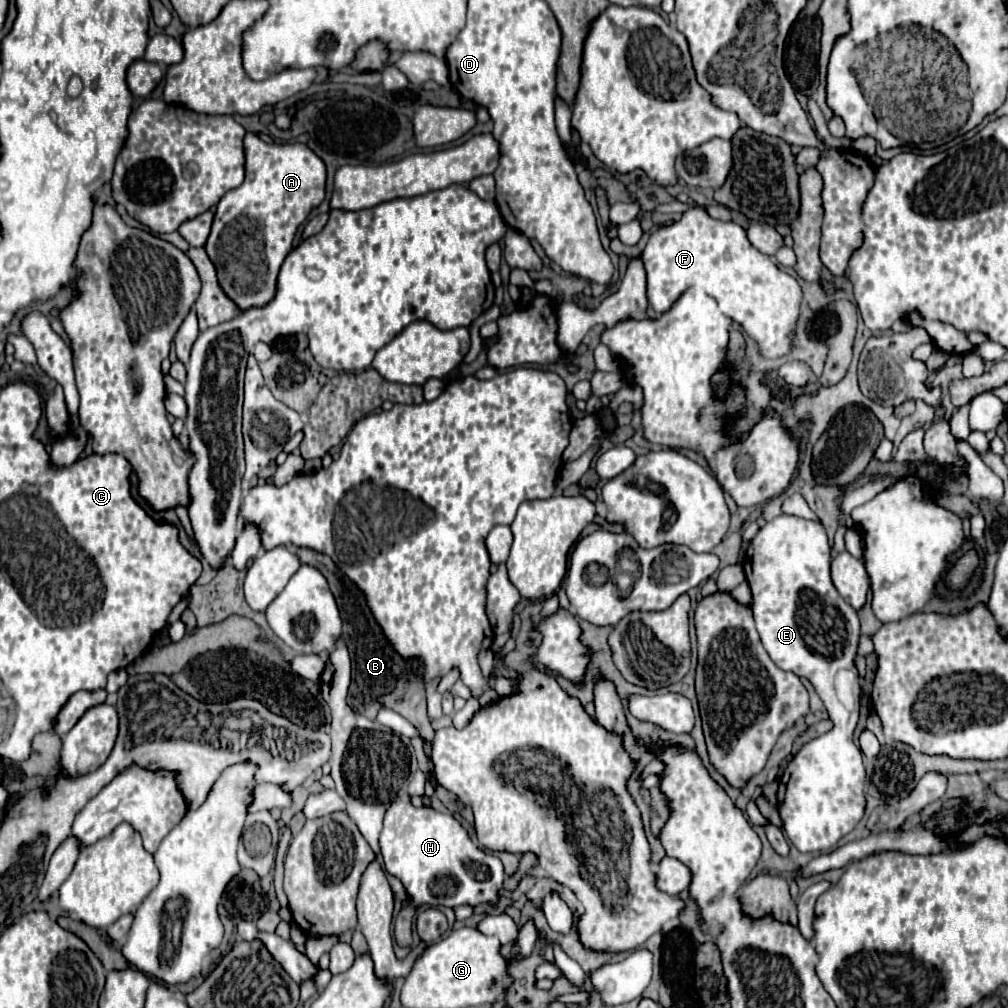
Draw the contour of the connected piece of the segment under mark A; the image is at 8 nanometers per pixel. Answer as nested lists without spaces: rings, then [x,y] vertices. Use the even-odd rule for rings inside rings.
[[[247,134],[245,136],[245,180],[239,188],[233,188],[229,190],[217,204],[217,210],[215,210],[215,218],[213,218],[213,228],[209,232],[209,238],[205,242],[205,252],[209,256],[209,260],[215,264],[217,268],[217,280],[221,284],[221,290],[235,302],[235,306],[241,310],[241,312],[247,312],[249,308],[263,308],[265,304],[269,304],[269,300],[273,300],[275,292],[277,292],[277,276],[279,276],[279,270],[281,270],[281,264],[285,260],[285,256],[289,254],[289,250],[293,248],[293,238],[297,236],[297,230],[299,226],[309,218],[311,210],[317,208],[325,198],[325,164],[323,160],[313,152],[309,150],[305,144],[265,144],[261,138],[257,138],[255,134]]]

